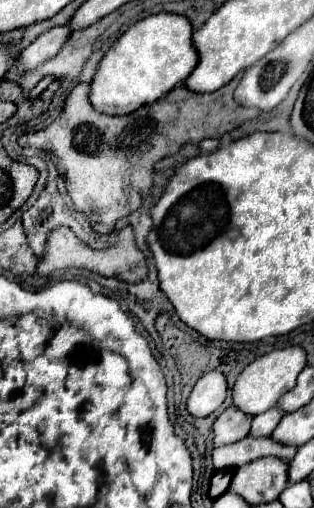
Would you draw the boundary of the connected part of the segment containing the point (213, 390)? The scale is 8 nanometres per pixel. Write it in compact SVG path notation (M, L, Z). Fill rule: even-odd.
M211 370L197 380L197 384L187 400L187 410L193 416L209 416L223 404L225 396L227 396L225 376L217 370Z

